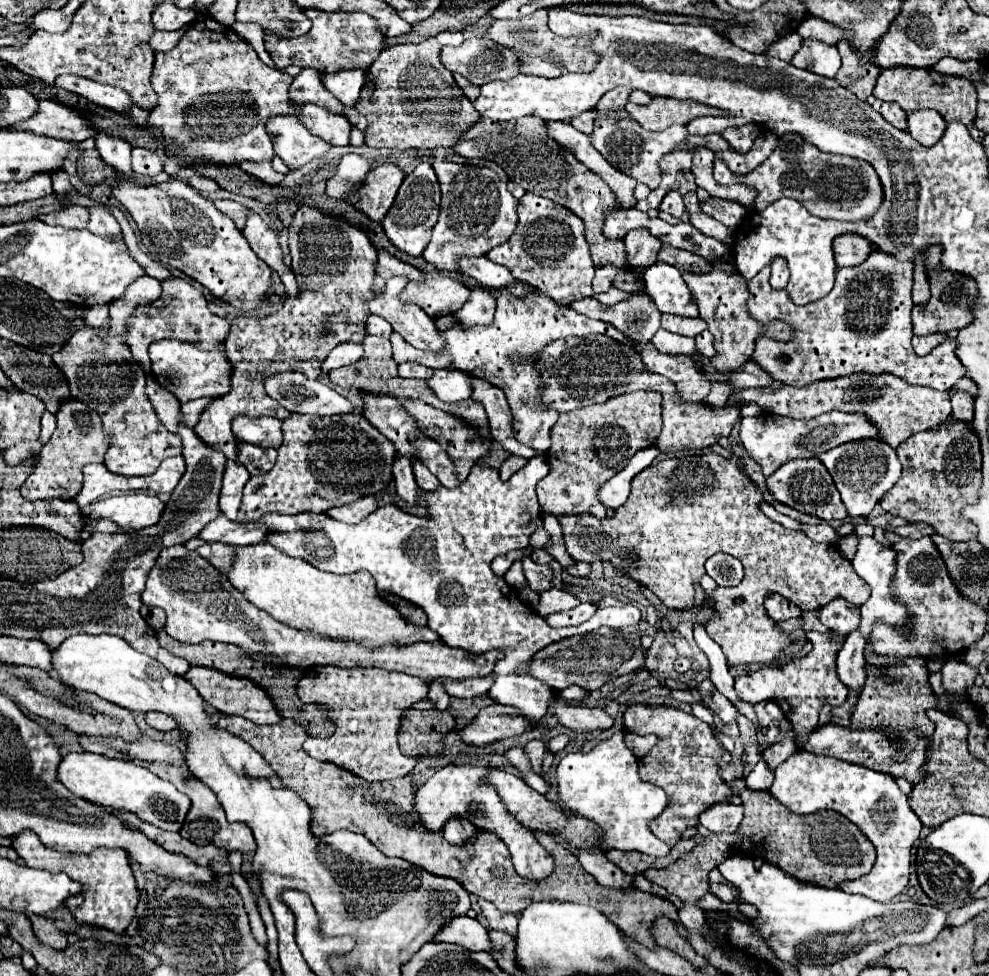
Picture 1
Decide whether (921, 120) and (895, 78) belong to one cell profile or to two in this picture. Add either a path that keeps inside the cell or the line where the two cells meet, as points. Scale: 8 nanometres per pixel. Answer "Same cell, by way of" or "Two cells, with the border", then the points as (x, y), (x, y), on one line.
Two cells, with the border (908, 114), (925, 109), (934, 109), (937, 113), (941, 114), (941, 117), (948, 124)

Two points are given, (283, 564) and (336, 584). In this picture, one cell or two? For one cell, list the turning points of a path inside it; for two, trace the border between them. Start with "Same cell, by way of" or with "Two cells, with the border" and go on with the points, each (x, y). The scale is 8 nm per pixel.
Same cell, by way of (308, 579)

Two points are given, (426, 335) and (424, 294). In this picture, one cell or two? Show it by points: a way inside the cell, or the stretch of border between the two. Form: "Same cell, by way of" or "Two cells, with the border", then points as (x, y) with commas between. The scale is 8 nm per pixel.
Two cells, with the border (408, 282), (400, 294), (400, 300), (404, 304), (418, 305), (426, 313), (426, 316), (432, 317), (435, 320)

